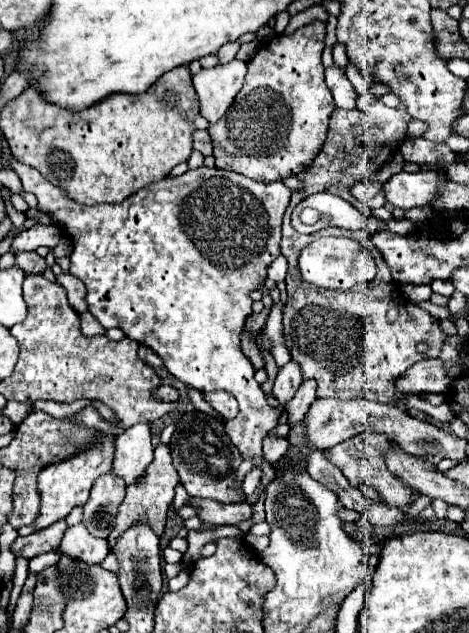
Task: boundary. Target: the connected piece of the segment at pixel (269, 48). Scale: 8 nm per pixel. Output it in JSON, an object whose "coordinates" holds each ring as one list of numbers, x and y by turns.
{"coordinates":[[313,20,311,24,295,30,289,36,281,36,271,44,263,46,247,64,247,76,241,92,235,96,235,102,229,106,227,114,207,128,213,140,215,166,245,174,257,180,281,180,293,176,309,166,317,156,327,136,329,116,335,108,333,96,323,80,321,52,325,46,325,22]]}

